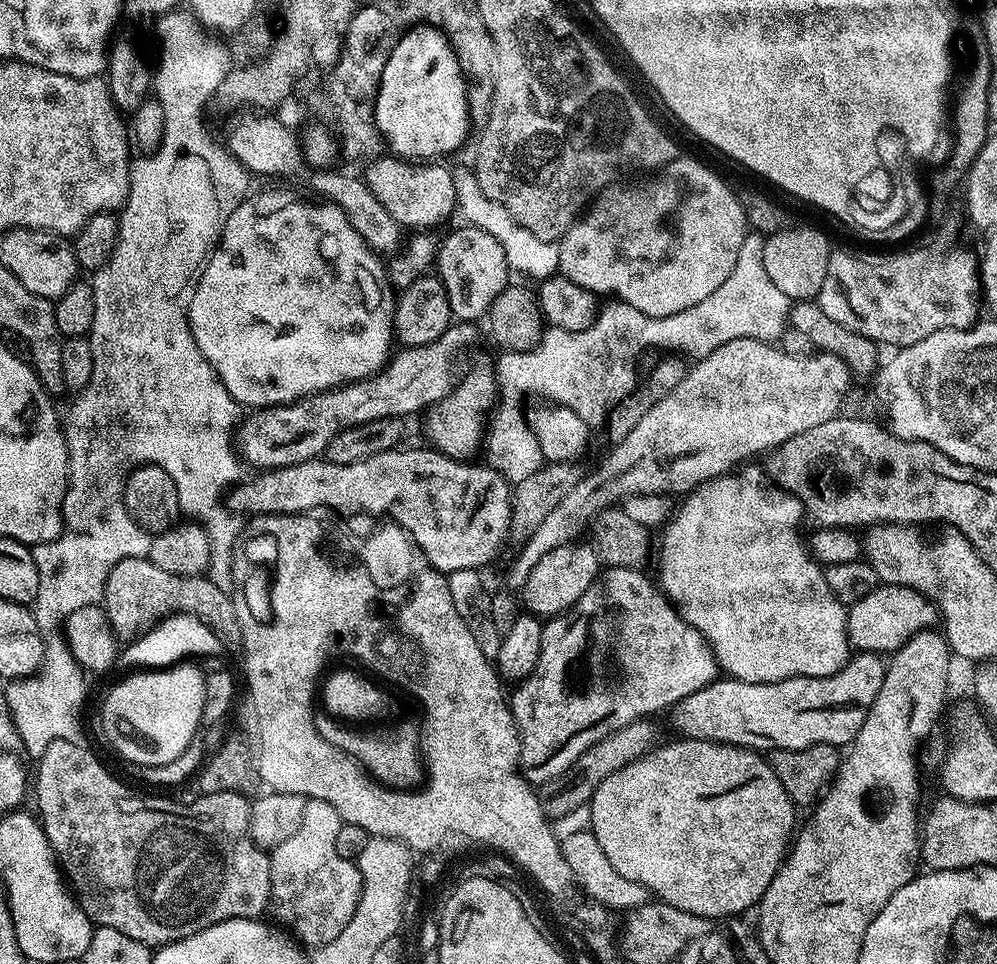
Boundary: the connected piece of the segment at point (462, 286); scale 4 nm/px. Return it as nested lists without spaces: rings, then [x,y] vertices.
[[[463,226],[456,228],[448,237],[439,241],[439,251],[435,256],[434,272],[445,286],[453,317],[460,322],[476,322],[487,313],[488,307],[502,294],[502,290],[510,283],[510,269],[506,262],[506,254],[502,246],[498,246],[498,238],[486,234],[486,230]]]

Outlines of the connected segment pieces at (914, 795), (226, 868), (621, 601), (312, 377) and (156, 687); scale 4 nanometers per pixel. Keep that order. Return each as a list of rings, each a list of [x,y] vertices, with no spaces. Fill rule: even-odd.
[[[927,630],[914,634],[900,649],[891,653],[890,659],[887,661],[884,670],[884,682],[882,690],[878,692],[878,698],[874,702],[874,706],[868,712],[866,722],[862,724],[862,730],[858,730],[856,739],[852,741],[847,749],[846,755],[843,757],[840,771],[836,773],[836,779],[832,781],[830,787],[823,793],[822,799],[815,805],[816,813],[812,816],[808,828],[801,827],[798,835],[795,837],[794,843],[791,845],[790,851],[787,853],[786,859],[780,865],[779,870],[774,874],[774,878],[768,887],[772,894],[798,894],[802,896],[822,896],[824,900],[842,900],[846,904],[846,908],[850,910],[850,916],[858,916],[852,914],[852,910],[862,912],[864,922],[866,916],[868,918],[878,918],[878,914],[882,914],[882,910],[886,906],[886,902],[890,902],[890,898],[894,898],[894,894],[898,894],[898,890],[902,890],[902,886],[909,884],[917,875],[918,870],[912,867],[912,860],[921,863],[921,829],[916,826],[916,799],[920,796],[920,768],[916,765],[916,747],[927,738],[932,732],[932,727],[936,724],[936,719],[940,716],[940,711],[944,708],[944,699],[948,696],[948,656],[950,657],[950,649],[947,640],[936,630]],[[877,796],[880,799],[880,808],[868,808],[868,803]]]
[[[55,740],[46,746],[46,750],[39,753],[40,765],[34,768],[34,792],[36,788],[36,802],[38,804],[39,819],[46,838],[50,842],[57,861],[74,893],[80,908],[88,915],[93,925],[102,928],[122,930],[122,934],[134,938],[138,942],[149,946],[169,944],[175,940],[186,938],[198,930],[206,930],[206,926],[214,926],[223,920],[246,918],[254,920],[263,917],[269,911],[272,903],[272,857],[265,849],[260,848],[252,841],[250,834],[250,814],[252,804],[249,797],[239,796],[236,792],[210,792],[201,795],[201,800],[196,800],[185,812],[175,812],[172,804],[164,800],[160,808],[151,808],[142,797],[136,796],[132,788],[127,788],[94,753],[88,748],[83,748],[83,743],[74,740]]]
[[[635,567],[608,568],[601,571],[590,586],[590,590],[586,590],[586,594],[582,594],[582,598],[578,598],[578,602],[573,608],[569,608],[567,612],[562,612],[558,616],[551,617],[543,625],[542,650],[538,662],[530,675],[515,685],[516,693],[513,696],[511,693],[510,696],[512,716],[516,719],[516,726],[520,730],[520,762],[518,768],[524,779],[533,786],[545,784],[558,774],[568,771],[583,752],[590,750],[602,738],[606,738],[606,734],[610,734],[635,720],[651,717],[653,715],[651,712],[660,712],[663,708],[671,709],[678,701],[684,700],[698,690],[702,690],[707,684],[713,684],[718,678],[716,656],[713,654],[712,648],[704,641],[702,633],[682,619],[680,613],[676,611],[676,607],[668,601],[668,597],[660,591],[653,581],[651,584],[642,573],[636,571]]]
[[[268,188],[265,192],[255,192],[230,214],[225,228],[221,230],[219,241],[196,282],[194,298],[188,307],[188,325],[206,362],[210,362],[210,366],[236,403],[241,406],[249,404],[247,407],[252,410],[270,408],[274,404],[292,404],[296,400],[311,396],[313,392],[326,392],[342,384],[351,384],[354,380],[364,380],[380,371],[388,363],[394,348],[392,317],[397,301],[394,288],[386,275],[385,265],[380,265],[381,257],[360,237],[358,230],[354,230],[354,226],[348,221],[348,215],[341,210],[339,204],[317,202],[315,199],[303,200],[288,188]]]
[[[191,663],[165,667],[163,670],[140,670],[137,676],[128,676],[121,684],[116,684],[104,700],[104,732],[112,739],[112,744],[135,766],[158,766],[174,762],[197,739],[200,719],[205,719],[203,671],[191,668]]]

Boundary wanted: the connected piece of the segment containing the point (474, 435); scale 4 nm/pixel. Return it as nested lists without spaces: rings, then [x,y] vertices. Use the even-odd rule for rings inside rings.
[[[472,368],[463,373],[462,379],[453,387],[452,393],[427,409],[428,436],[431,447],[452,460],[471,461],[476,451],[485,443],[489,419],[498,403],[498,380],[488,368]]]

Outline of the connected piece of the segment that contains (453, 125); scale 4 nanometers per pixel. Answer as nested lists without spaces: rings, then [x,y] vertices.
[[[417,24],[405,31],[392,48],[382,71],[371,119],[381,137],[388,139],[397,157],[409,162],[432,162],[447,152],[456,152],[468,136],[468,88],[464,85],[466,73],[452,48],[452,42],[438,28],[430,24]]]

